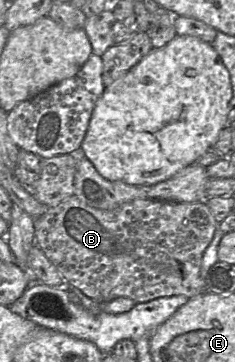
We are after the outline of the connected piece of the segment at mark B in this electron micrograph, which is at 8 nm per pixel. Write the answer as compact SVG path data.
M73 195L34 219L35 244L56 267L64 284L79 289L97 303L126 297L138 304L175 295L190 299L205 293L202 256L217 228L205 202L179 203L147 198L125 203L113 210L101 210L87 206Z

